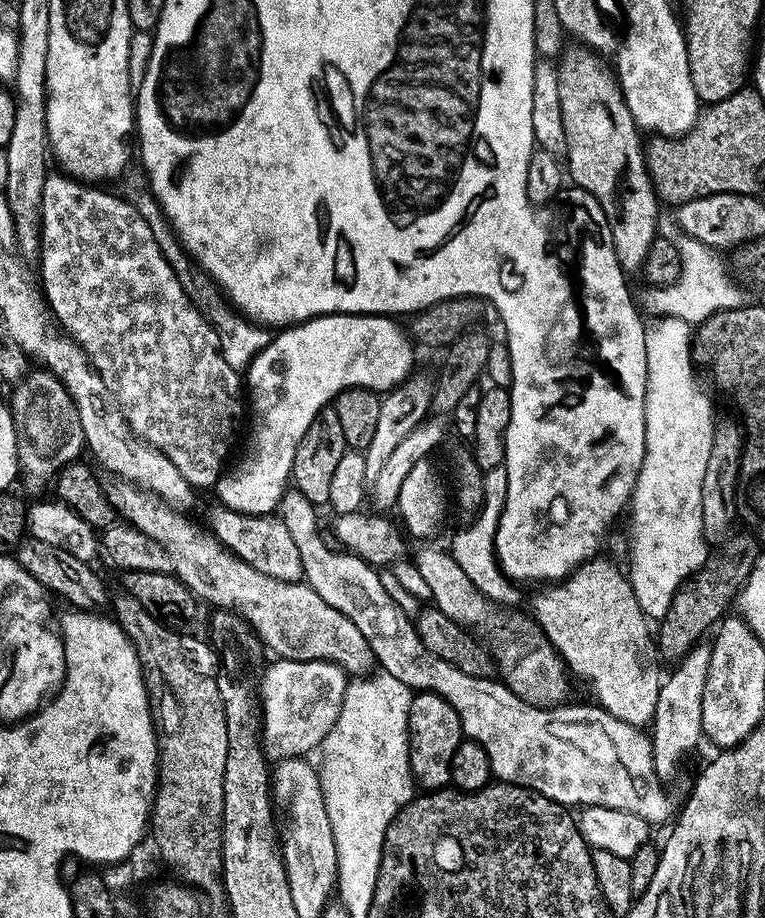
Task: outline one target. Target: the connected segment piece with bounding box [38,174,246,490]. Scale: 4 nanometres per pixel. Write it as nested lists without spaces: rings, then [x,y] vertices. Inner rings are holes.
[[[49,174],[44,179],[44,189],[40,199],[40,210],[38,213],[38,253],[40,252],[40,276],[44,279],[42,293],[51,309],[51,315],[55,323],[73,340],[78,347],[88,356],[92,368],[106,382],[107,389],[114,394],[118,406],[124,411],[125,418],[129,420],[129,426],[146,443],[152,444],[157,450],[174,462],[186,478],[186,482],[192,485],[193,489],[211,489],[225,471],[228,463],[228,455],[232,452],[232,443],[236,440],[236,427],[246,416],[246,396],[242,391],[242,376],[230,368],[229,363],[223,358],[222,350],[219,346],[218,334],[211,328],[210,323],[194,308],[194,303],[190,302],[186,293],[182,290],[182,285],[171,269],[166,258],[163,257],[162,250],[159,249],[158,242],[151,234],[150,226],[147,225],[139,210],[127,200],[119,195],[111,196],[108,192],[103,192],[103,187],[93,186],[88,182],[81,182],[67,174]]]

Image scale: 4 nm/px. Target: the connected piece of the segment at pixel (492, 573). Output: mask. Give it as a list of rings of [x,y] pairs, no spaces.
[[[499,464],[493,470],[485,473],[484,494],[482,507],[475,515],[470,526],[458,531],[450,546],[450,553],[459,562],[460,567],[466,572],[468,578],[476,585],[478,591],[499,607],[514,608],[522,594],[513,581],[508,579],[501,571],[496,558],[496,538],[500,525],[500,514],[504,509],[505,500],[509,492],[509,471],[504,464]]]

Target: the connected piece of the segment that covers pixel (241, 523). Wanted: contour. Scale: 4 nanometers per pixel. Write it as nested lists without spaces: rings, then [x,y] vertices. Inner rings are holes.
[[[223,506],[217,509],[212,516],[210,530],[240,560],[254,566],[254,570],[262,570],[262,574],[282,582],[297,582],[303,577],[302,557],[297,543],[291,538],[279,515],[247,516]]]

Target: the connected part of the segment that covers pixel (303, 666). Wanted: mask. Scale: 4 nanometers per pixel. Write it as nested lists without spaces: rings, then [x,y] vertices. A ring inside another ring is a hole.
[[[273,659],[273,664],[258,680],[258,699],[262,713],[262,743],[265,753],[274,758],[300,758],[311,748],[319,749],[338,719],[342,708],[343,694],[349,684],[349,677],[343,668],[331,664],[329,660],[281,660]]]

